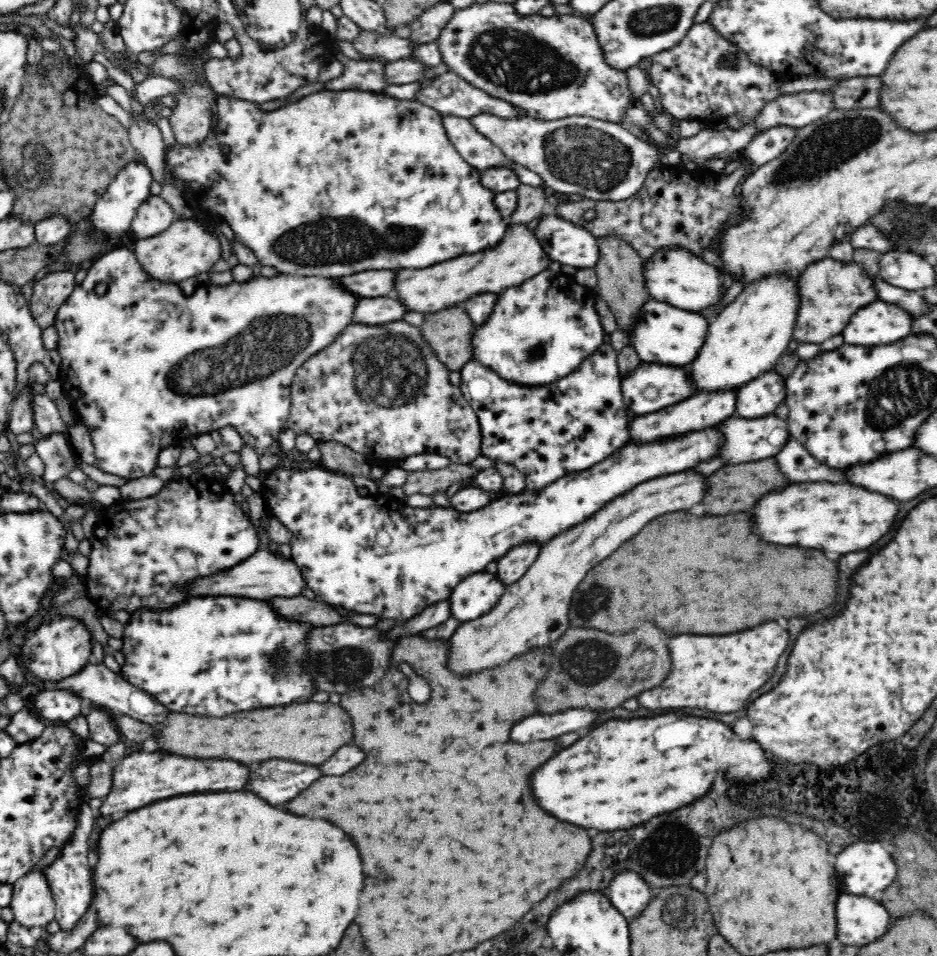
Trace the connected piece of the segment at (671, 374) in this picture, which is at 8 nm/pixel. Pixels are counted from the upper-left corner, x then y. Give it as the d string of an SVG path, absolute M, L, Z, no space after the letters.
M642 362L633 373L622 377L621 389L627 408L636 415L647 415L662 410L697 393L696 385L692 383L692 375L686 368L648 362Z

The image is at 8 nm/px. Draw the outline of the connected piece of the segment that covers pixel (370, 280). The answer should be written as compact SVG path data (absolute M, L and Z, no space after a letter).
M396 270L384 272L362 272L356 276L342 278L342 284L356 296L388 296L396 286Z

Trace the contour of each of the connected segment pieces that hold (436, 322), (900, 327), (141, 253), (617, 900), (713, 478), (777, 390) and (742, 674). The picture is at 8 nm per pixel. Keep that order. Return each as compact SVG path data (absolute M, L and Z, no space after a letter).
M448 308L430 314L422 330L440 362L451 371L462 370L464 365L474 359L473 337L476 326L464 308Z
M874 302L860 312L856 312L844 328L844 342L856 346L880 346L902 340L912 330L912 318L906 310L886 304Z
M178 218L164 232L151 238L137 239L135 257L142 269L153 279L164 283L178 283L206 272L220 260L222 248L216 240L217 236L202 222L194 219Z
M622 874L620 878L616 878L616 882L610 886L610 892L614 908L629 923L636 920L652 900L650 888L644 886L640 876L636 874Z
M776 457L756 462L728 464L712 473L709 478L708 494L704 496L704 504L708 514L728 514L728 512L744 512L756 508L756 504L770 492L784 490L790 480L780 471Z
M770 370L764 376L758 376L756 380L740 385L736 394L738 404L736 404L735 415L742 418L760 418L773 414L776 407L785 402L785 396L785 378L776 370Z
M766 622L764 626L746 634L730 634L718 638L676 636L670 640L672 672L668 680L650 692L642 692L638 696L638 702L650 710L690 706L720 714L730 714L738 708L746 708L744 702L748 696L776 674L778 660L786 652L788 640L788 632L776 622Z

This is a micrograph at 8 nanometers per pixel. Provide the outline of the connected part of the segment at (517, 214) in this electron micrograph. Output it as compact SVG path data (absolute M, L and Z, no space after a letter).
M522 183L518 186L517 191L518 205L508 223L528 224L542 214L542 209L546 204L544 187Z

